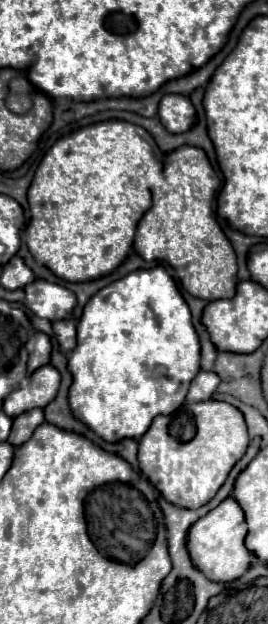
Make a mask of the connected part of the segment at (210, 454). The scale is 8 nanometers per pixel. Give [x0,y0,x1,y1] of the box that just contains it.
[138,399,248,509]

